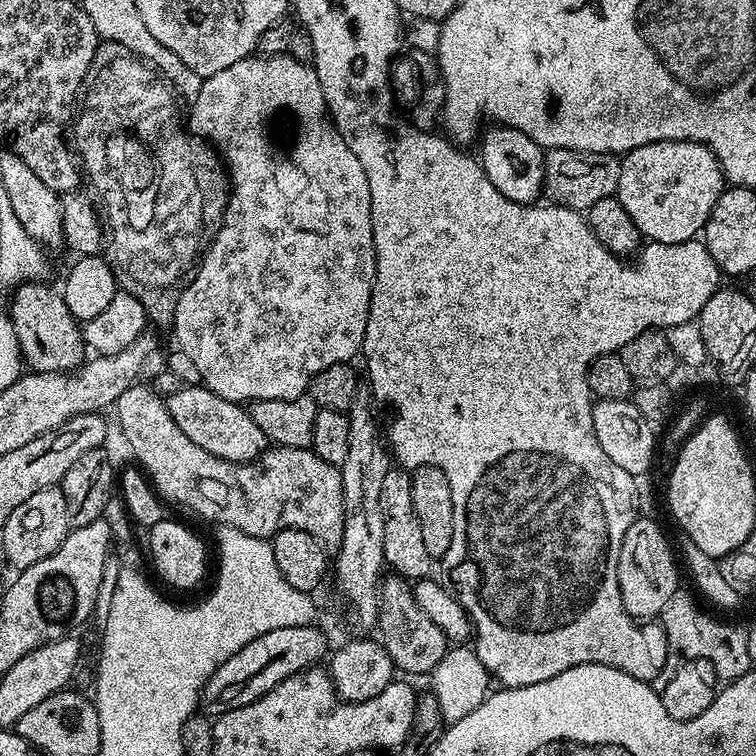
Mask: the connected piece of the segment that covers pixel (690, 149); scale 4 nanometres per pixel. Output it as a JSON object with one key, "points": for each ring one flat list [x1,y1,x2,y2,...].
{"points":[[663,140,623,153,622,178,615,197,634,218,641,237,658,244,697,239,726,187,724,172,708,145,694,140]]}

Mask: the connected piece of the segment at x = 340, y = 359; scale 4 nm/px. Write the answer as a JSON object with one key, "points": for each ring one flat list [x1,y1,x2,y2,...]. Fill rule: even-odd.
{"points":[[253,54,245,60,234,62,234,66,226,66,226,70,218,70,218,74,203,77,200,81,198,98,191,101,190,108,192,113,189,116,187,113,187,127,197,136,203,136,214,145,226,165,230,191,224,225,218,230,218,234,212,237,206,251,199,257,194,275,178,298,176,313,170,325,171,331,176,331,176,340,180,343,177,344,179,351,184,352,186,358,190,358,190,362,194,362,197,377,202,381,203,387,214,394,243,405,254,400,274,398,293,400,307,393,309,386,312,385,312,379,322,374,326,366,355,361,355,356,357,359,361,355,364,346,366,322,370,314,370,298,376,277,372,203,370,182,366,182,366,170,362,170,358,158,354,158,354,150,346,146,342,134,328,115,328,107,324,101,315,67,291,54,283,56]]}

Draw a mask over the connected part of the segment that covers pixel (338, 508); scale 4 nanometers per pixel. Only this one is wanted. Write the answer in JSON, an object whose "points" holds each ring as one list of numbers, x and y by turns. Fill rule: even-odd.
{"points":[[135,384,129,387,116,400,114,412,117,423,132,447,134,460,163,499,182,504,204,519,216,522,218,526,242,530,251,537,270,540,284,529,298,529,310,534,329,555,334,556,341,549,342,533,345,530,341,472,311,449,275,445,265,449,256,460,246,463,218,458,208,450,196,446,183,434,174,424,165,399,157,395,149,385]]}

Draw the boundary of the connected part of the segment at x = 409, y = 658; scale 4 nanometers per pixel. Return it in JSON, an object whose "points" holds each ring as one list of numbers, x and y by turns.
{"points":[[388,574,380,581,380,609,376,619,379,639,384,649,390,654,393,669,409,672,412,676,430,674,442,662,442,654,446,654,450,642,430,617,422,611,422,606,412,593,412,584,404,577,395,574]]}

